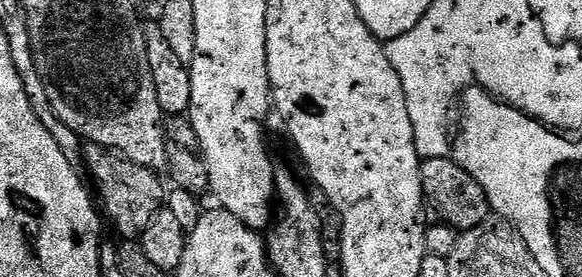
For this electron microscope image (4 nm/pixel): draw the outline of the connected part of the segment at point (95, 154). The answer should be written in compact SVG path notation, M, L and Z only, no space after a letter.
M87 144L83 150L83 158L86 171L91 171L90 183L93 188L95 183L94 191L101 205L102 215L111 219L111 224L120 232L120 237L142 237L145 226L149 226L149 218L153 218L153 214L165 204L165 187L159 181L160 173L145 166L137 166L137 162L125 159L118 152L110 152L99 144Z

